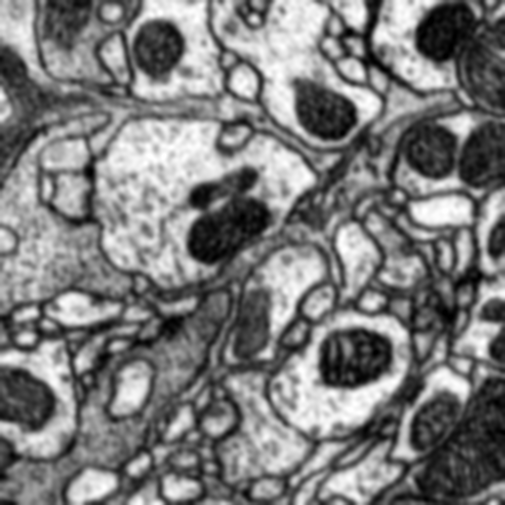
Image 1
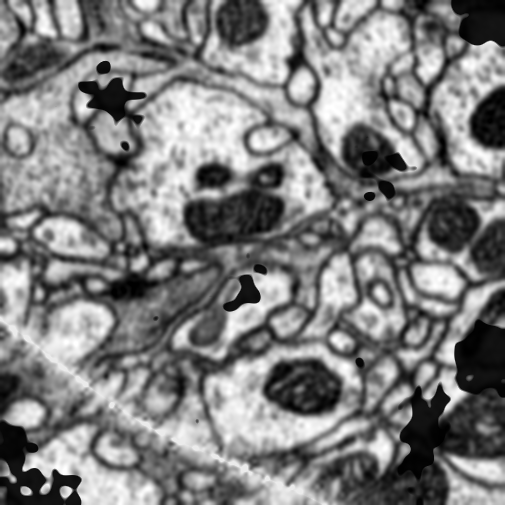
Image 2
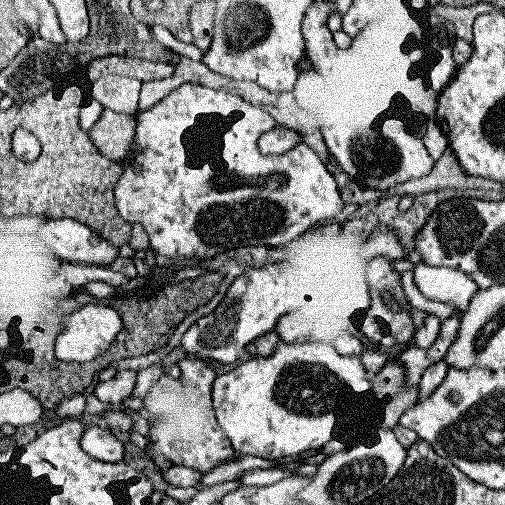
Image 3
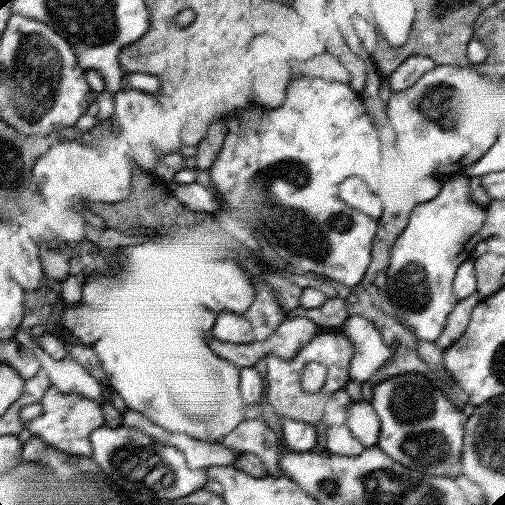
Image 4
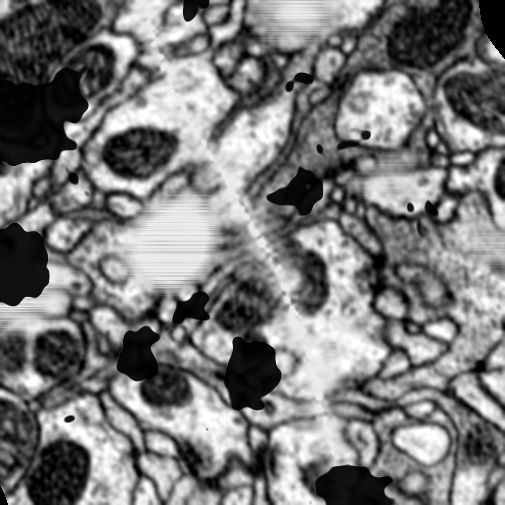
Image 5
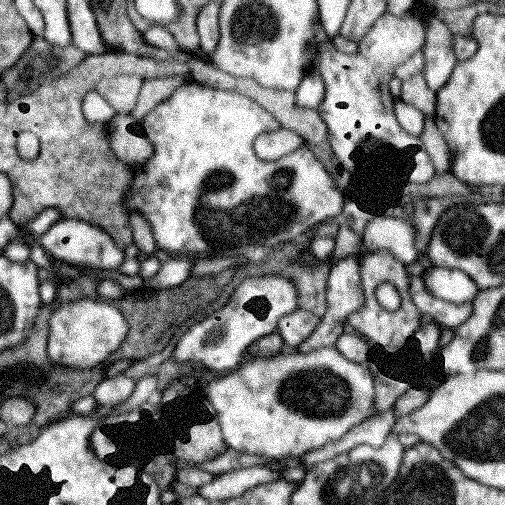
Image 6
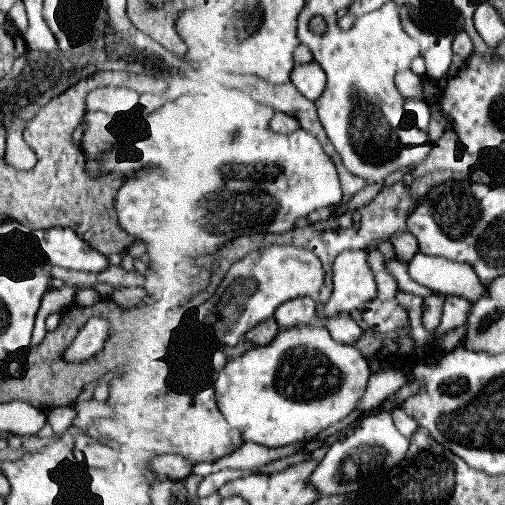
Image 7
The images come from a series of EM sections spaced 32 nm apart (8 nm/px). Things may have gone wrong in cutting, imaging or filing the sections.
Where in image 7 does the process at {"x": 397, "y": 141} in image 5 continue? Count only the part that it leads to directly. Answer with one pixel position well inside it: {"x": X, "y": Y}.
{"x": 92, "y": 340}

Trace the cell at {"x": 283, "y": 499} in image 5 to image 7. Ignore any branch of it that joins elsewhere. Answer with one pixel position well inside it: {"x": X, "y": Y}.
{"x": 251, "y": 20}

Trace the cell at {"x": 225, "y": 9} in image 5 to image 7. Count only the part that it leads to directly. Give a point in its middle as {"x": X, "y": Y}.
{"x": 166, "y": 466}

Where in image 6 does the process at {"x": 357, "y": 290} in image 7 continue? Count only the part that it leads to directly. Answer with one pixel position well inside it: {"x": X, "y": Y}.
{"x": 345, "y": 296}

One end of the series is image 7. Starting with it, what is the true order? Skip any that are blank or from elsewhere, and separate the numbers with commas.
7, 1, 3, 2, 6, 4, 5

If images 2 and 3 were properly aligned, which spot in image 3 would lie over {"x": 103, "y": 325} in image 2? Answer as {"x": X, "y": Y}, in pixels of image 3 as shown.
{"x": 112, "y": 330}

